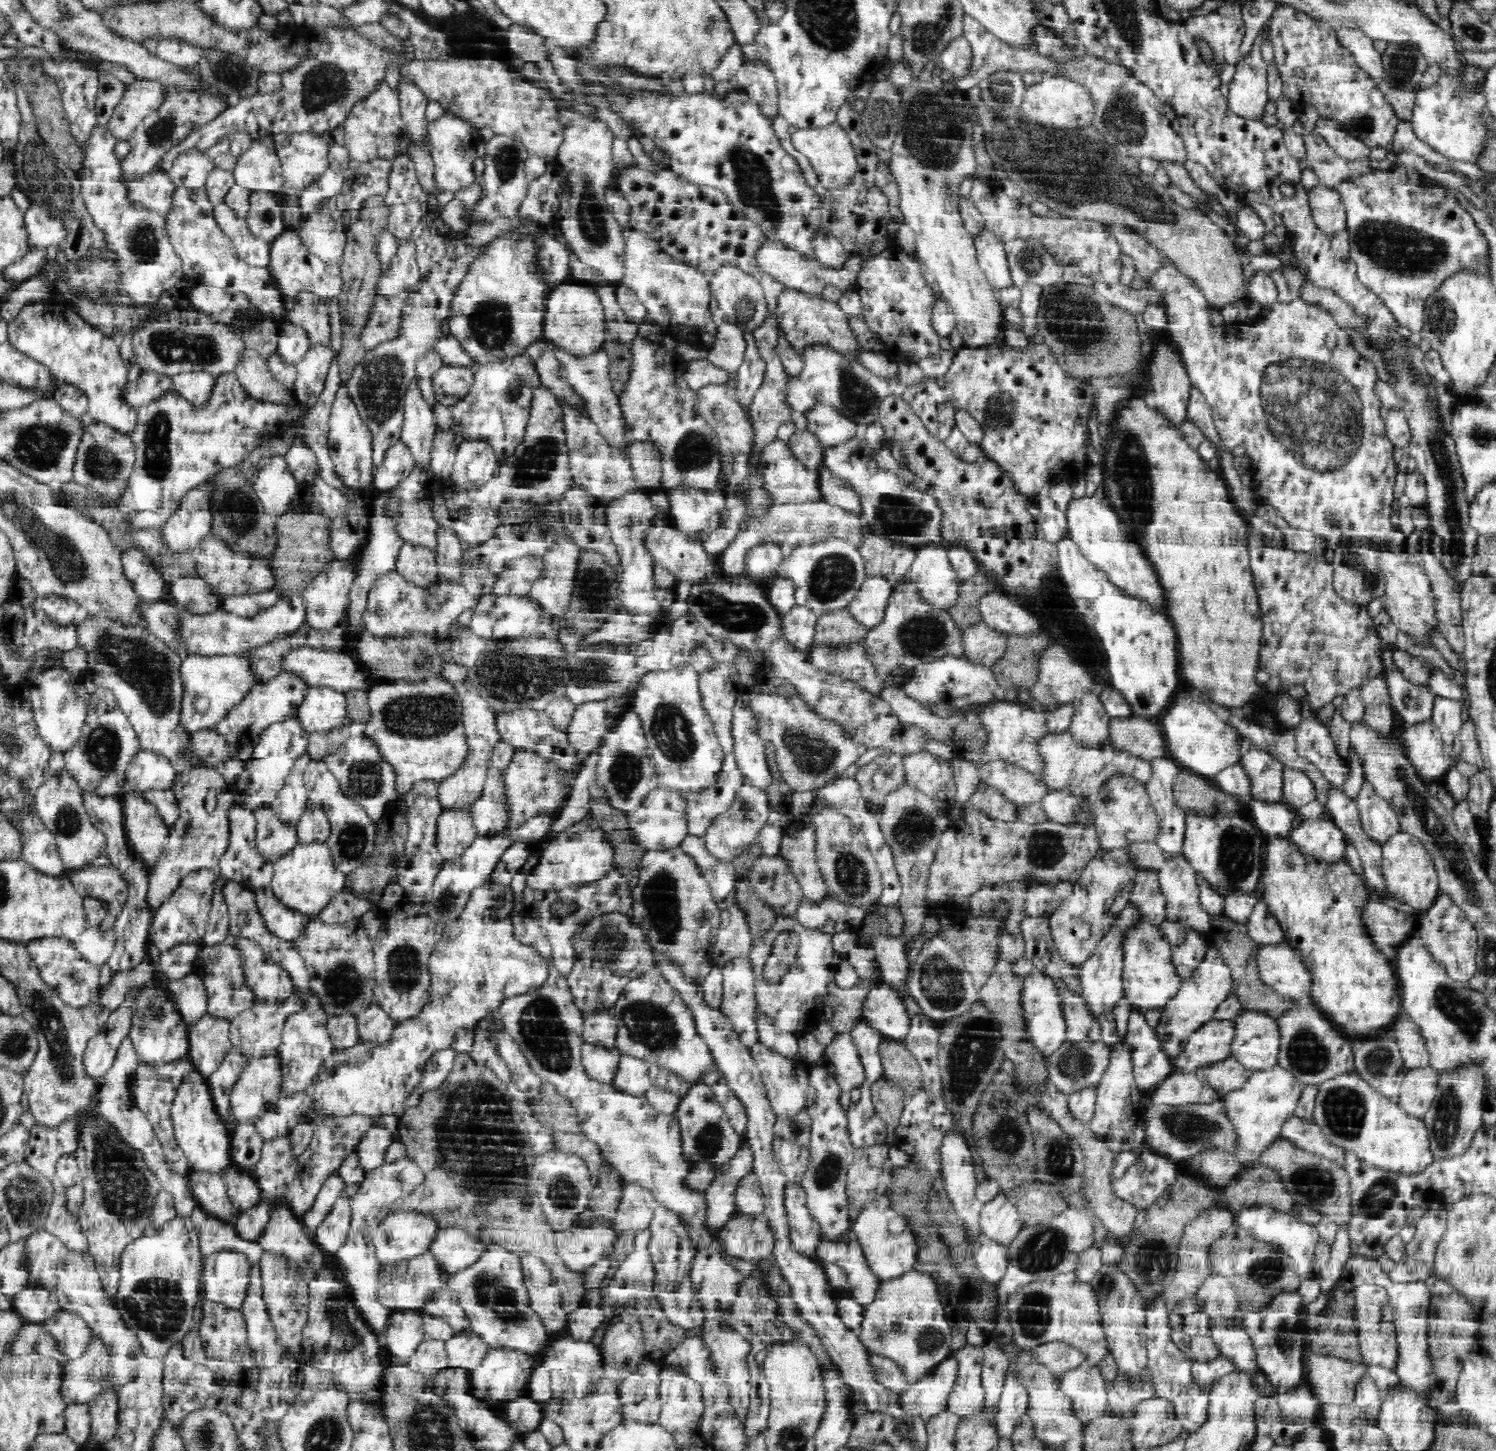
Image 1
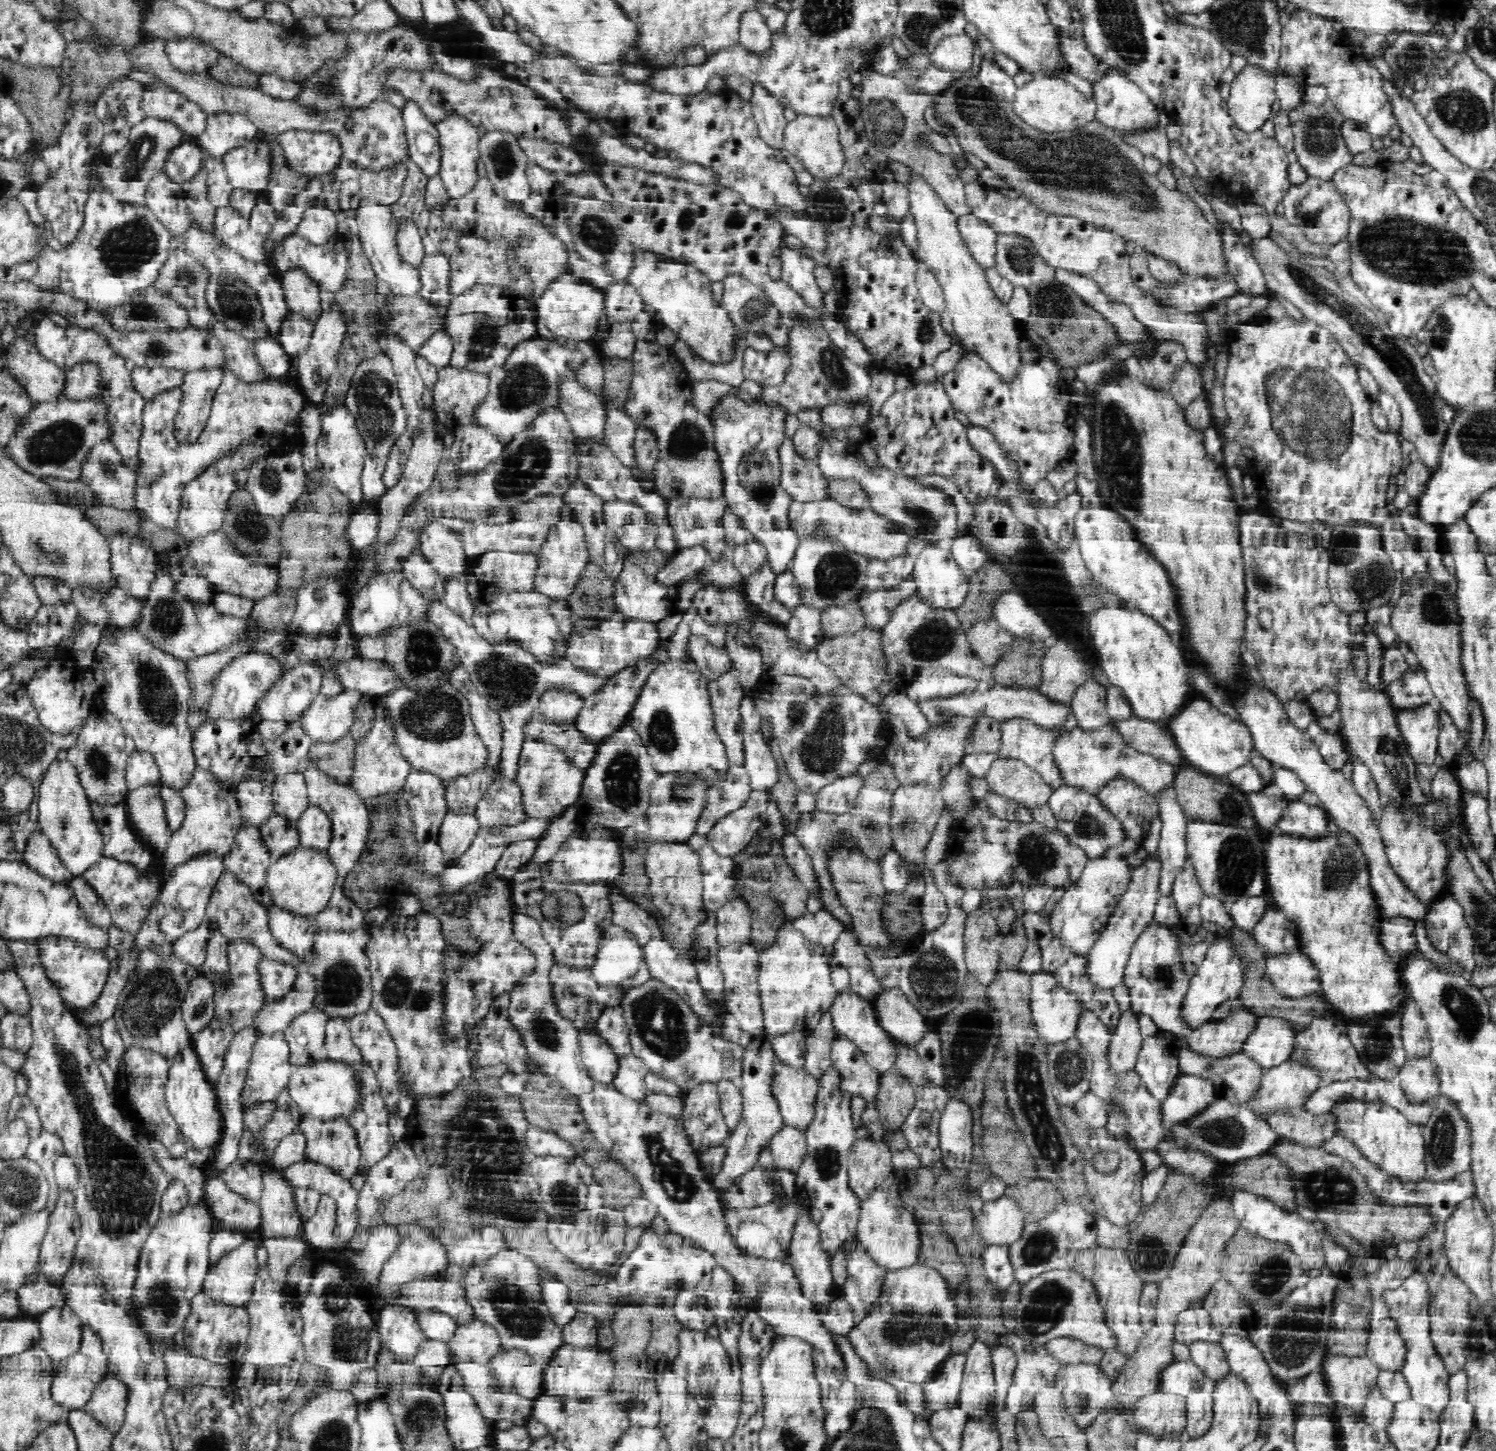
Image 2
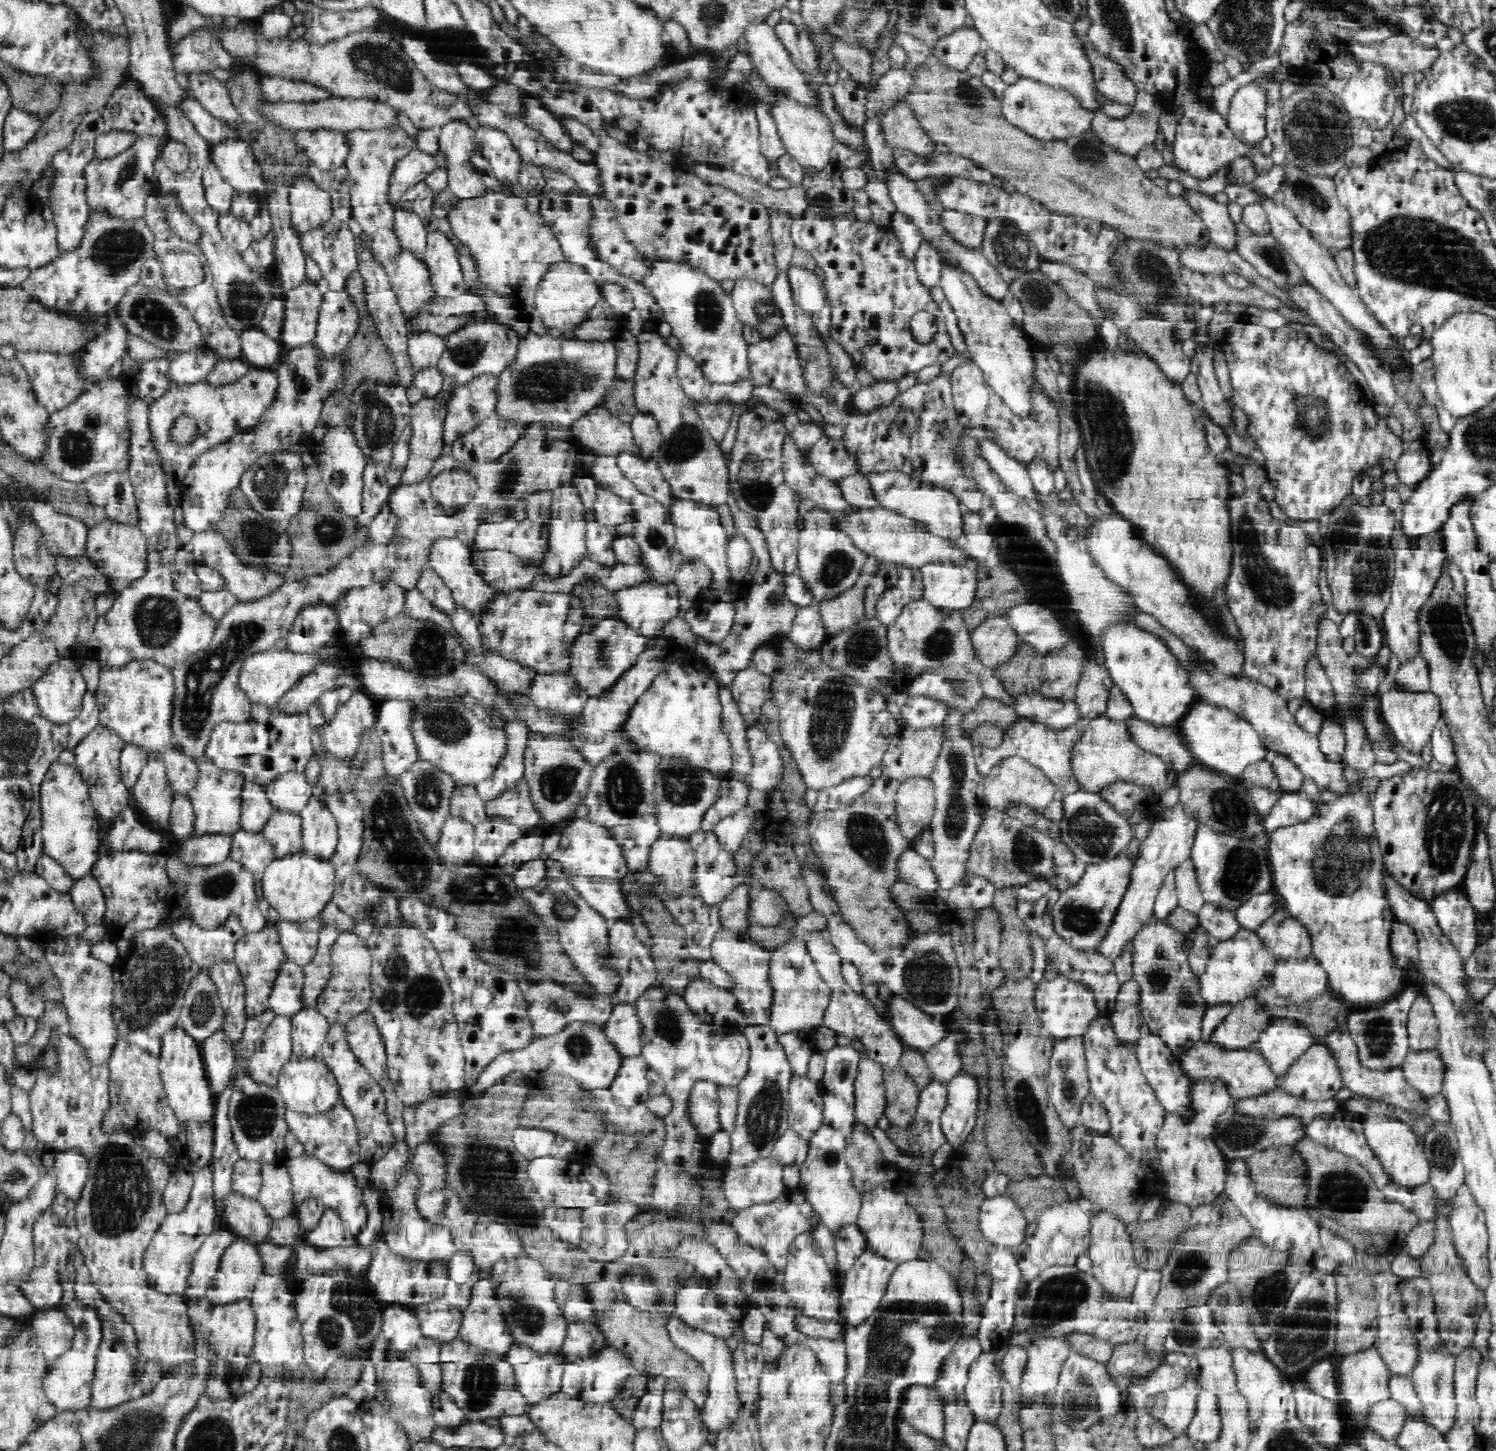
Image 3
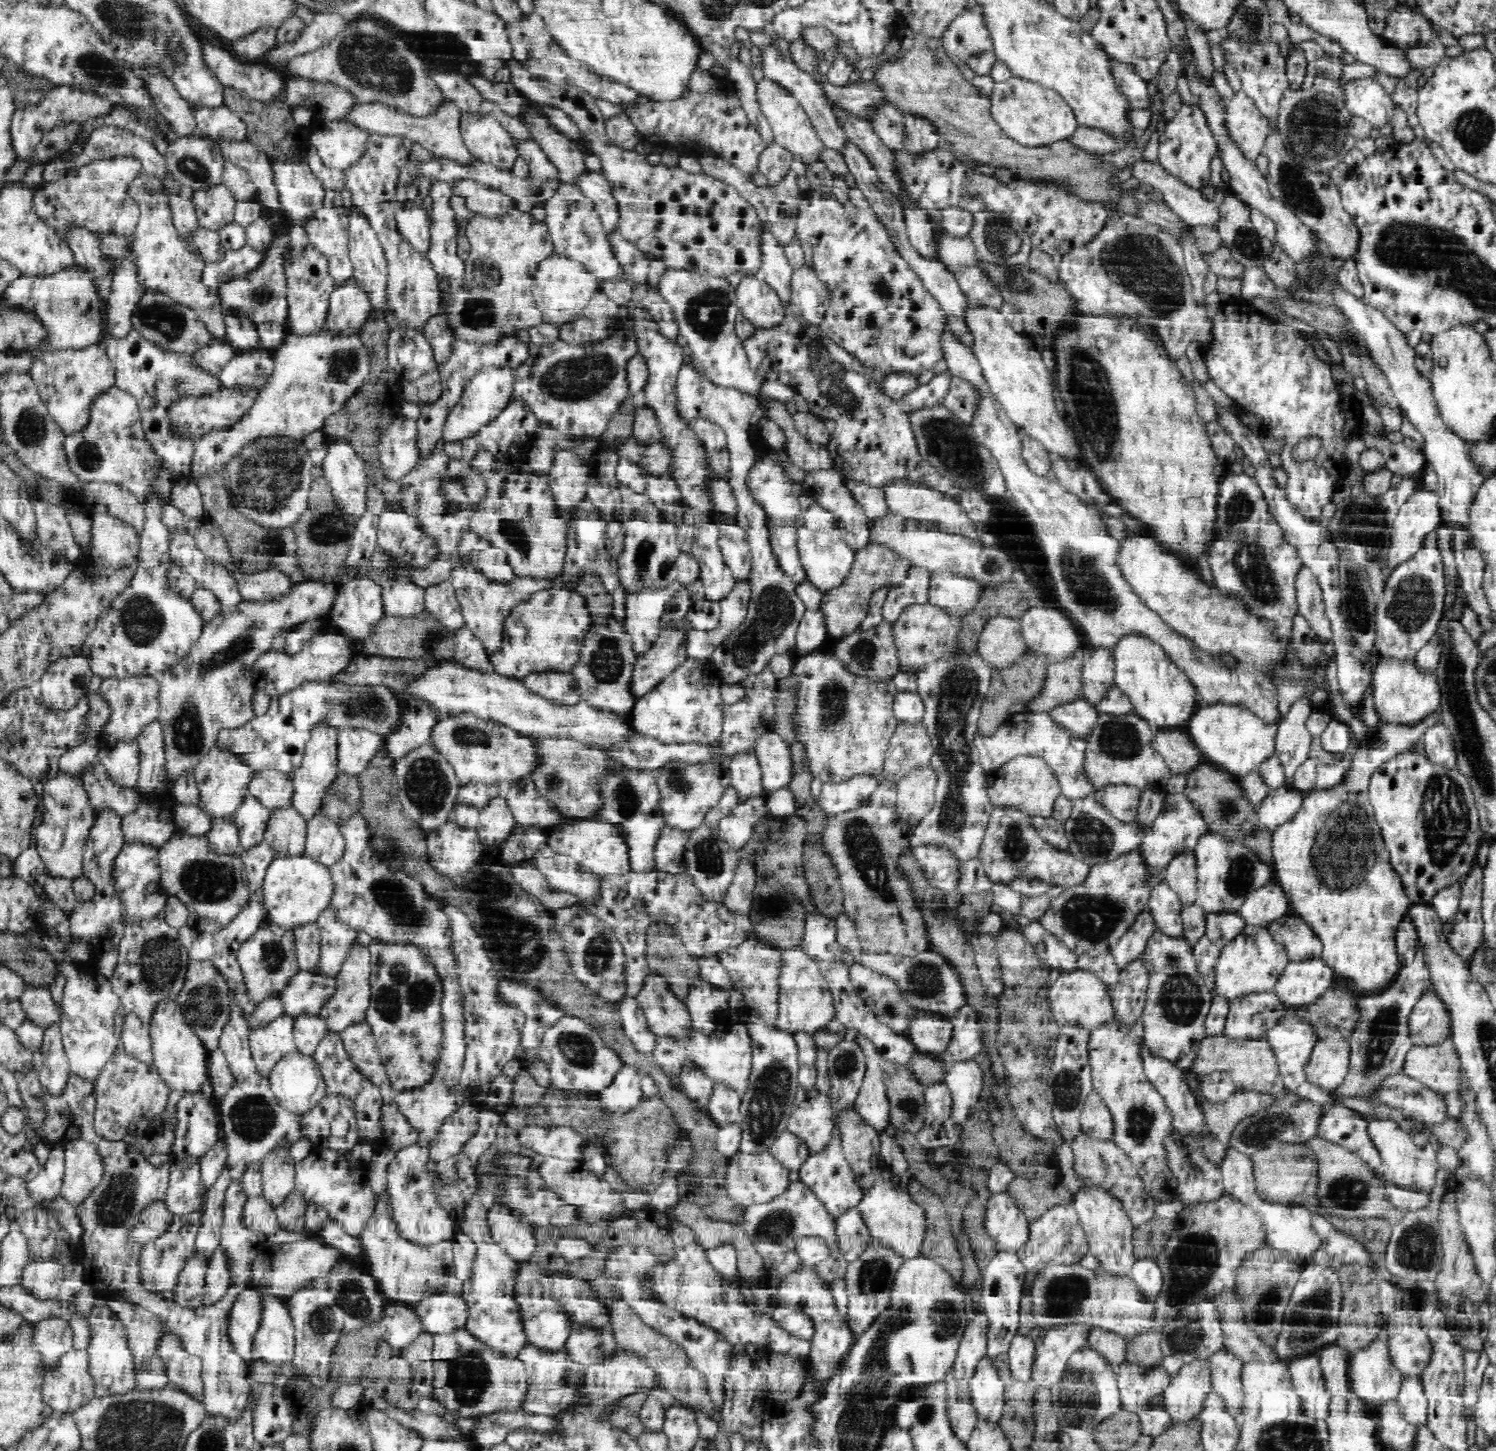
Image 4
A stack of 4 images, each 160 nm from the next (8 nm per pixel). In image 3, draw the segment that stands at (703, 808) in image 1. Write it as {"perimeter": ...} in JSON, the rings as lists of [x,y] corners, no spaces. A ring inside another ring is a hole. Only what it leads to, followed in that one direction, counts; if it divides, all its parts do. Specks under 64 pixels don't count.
{"perimeter":[[[733,769],[719,782],[718,800],[704,814],[701,830],[710,832],[723,818],[744,809],[751,790],[748,777],[739,775]]]}

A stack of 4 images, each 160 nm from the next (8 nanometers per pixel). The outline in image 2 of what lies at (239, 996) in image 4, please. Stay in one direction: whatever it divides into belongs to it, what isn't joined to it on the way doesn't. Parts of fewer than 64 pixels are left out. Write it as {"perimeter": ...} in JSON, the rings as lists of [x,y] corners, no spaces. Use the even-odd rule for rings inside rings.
{"perimeter":[[[208,922],[201,924],[200,928],[186,932],[173,942],[169,956],[177,958],[180,962],[189,968],[200,969],[201,964],[205,961],[206,947],[210,931]]]}

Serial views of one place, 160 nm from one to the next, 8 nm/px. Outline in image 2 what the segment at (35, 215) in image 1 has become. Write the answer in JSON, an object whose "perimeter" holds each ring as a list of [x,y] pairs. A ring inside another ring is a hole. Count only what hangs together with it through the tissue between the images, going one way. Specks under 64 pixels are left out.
{"perimeter":[[[78,99],[69,102],[69,115],[58,142],[41,151],[42,159],[50,165],[48,180],[38,188],[37,205],[46,222],[50,224],[52,239],[58,240],[64,247],[79,238],[78,232],[83,225],[83,212],[89,193],[87,176],[95,151],[99,150],[104,132],[103,125],[95,116],[94,100]]]}

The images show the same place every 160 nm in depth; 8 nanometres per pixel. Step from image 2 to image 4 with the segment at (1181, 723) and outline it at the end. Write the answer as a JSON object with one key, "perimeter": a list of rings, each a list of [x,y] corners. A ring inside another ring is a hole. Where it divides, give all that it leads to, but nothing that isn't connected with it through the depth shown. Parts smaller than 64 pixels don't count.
{"perimeter":[[[1225,704],[1200,706],[1202,708],[1197,708],[1188,719],[1184,732],[1215,768],[1227,771],[1238,779],[1255,772],[1268,758],[1275,757],[1274,742],[1278,727],[1264,725],[1258,717],[1240,706]]]}

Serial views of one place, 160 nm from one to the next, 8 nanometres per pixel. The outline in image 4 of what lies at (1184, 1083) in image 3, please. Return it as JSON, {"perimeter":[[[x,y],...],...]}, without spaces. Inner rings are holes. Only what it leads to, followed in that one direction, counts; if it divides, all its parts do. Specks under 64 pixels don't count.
{"perimeter":[[[1143,1039],[1141,1040],[1141,1057],[1144,1074],[1154,1085],[1154,1088],[1163,1098],[1168,1110],[1171,1112],[1171,1125],[1177,1128],[1180,1133],[1192,1133],[1192,1135],[1200,1137],[1200,1141],[1202,1141],[1202,1145],[1204,1145],[1204,1155],[1206,1155],[1210,1161],[1222,1162],[1228,1149],[1227,1145],[1216,1139],[1210,1131],[1206,1129],[1204,1113],[1202,1113],[1202,1108],[1198,1106],[1198,1099],[1196,1095],[1194,1095],[1188,1079],[1186,1079],[1187,1071],[1178,1068],[1173,1062],[1170,1062],[1170,1060],[1152,1053],[1152,1049],[1146,1047]]]}

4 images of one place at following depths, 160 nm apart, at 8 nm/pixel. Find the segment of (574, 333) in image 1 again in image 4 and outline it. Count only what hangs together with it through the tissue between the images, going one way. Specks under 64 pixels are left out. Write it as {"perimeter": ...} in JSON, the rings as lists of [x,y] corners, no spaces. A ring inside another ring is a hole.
{"perimeter":[[[555,252],[552,257],[540,262],[531,294],[536,307],[543,314],[543,321],[555,326],[580,316],[599,290],[600,281],[594,274],[586,271],[580,262],[560,257]]]}

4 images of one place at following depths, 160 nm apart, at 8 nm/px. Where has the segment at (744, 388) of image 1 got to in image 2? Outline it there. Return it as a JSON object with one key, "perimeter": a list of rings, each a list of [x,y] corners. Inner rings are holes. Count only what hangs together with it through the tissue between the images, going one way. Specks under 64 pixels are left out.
{"perimeter":[[[752,347],[744,350],[743,373],[746,379],[755,380],[760,387],[772,387],[782,383],[791,358],[774,348],[770,353],[758,352]]]}

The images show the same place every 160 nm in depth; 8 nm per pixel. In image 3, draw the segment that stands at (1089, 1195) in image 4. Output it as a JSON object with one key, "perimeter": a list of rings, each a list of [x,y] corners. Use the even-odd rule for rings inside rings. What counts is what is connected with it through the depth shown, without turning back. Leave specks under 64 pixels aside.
{"perimeter":[[[1099,1210],[1099,1214],[1091,1218],[1091,1240],[1087,1256],[1092,1259],[1094,1279],[1100,1283],[1103,1294],[1114,1298],[1116,1302],[1132,1302],[1141,1268],[1134,1261],[1131,1237],[1124,1223],[1114,1219],[1112,1213]]]}

